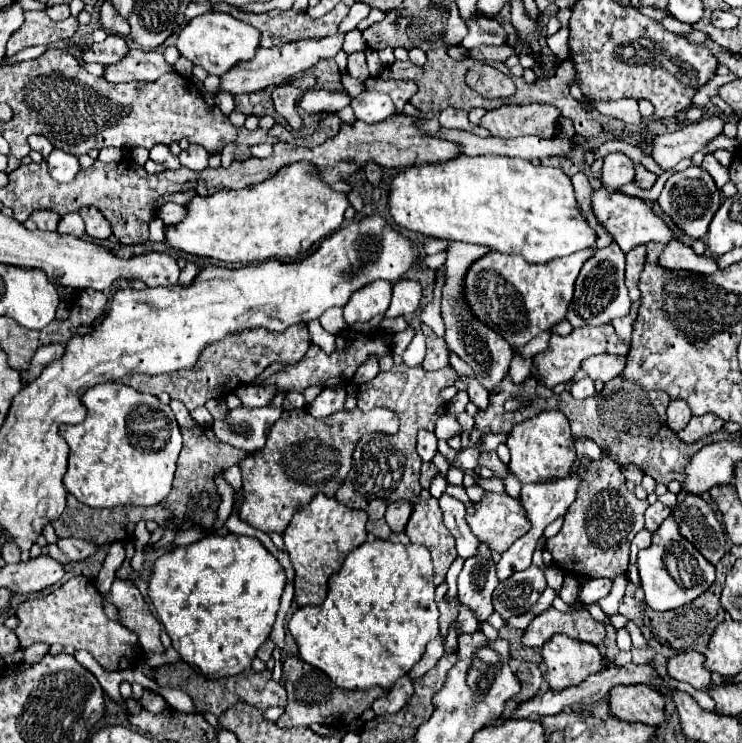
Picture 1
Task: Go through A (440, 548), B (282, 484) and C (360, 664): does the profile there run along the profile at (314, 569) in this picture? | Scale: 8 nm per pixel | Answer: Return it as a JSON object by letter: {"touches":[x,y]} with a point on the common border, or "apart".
{"A":"apart","B":{"touches":[304,506]},"C":{"touches":[331,575]}}

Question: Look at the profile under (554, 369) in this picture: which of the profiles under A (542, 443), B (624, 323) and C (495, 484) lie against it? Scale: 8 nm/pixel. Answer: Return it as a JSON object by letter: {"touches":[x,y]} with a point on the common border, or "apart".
{"A":"apart","B":{"touches":[618,335]},"C":"apart"}

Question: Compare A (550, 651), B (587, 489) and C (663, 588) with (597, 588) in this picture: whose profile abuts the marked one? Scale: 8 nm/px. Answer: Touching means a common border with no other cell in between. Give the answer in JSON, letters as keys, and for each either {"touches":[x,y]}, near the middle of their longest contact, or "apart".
{"A":"apart","B":{"touches":[602,577]},"C":"apart"}

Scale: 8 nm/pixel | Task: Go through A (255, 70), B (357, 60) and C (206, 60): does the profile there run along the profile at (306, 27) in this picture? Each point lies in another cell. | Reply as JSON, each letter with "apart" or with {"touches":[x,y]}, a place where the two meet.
{"A":{"touches":[298,39]},"B":"apart","C":{"touches":[242,21]}}

